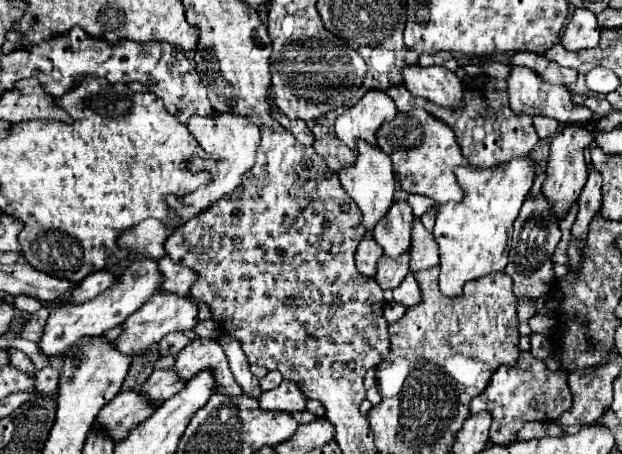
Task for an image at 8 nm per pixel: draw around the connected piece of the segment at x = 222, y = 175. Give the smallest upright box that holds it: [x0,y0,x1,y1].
[166,110,260,224]

